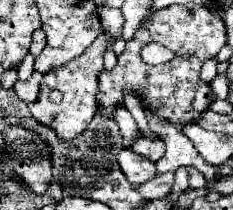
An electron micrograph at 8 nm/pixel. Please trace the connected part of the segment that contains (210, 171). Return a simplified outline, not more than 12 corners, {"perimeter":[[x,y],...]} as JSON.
{"perimeter":[[145,108],[149,128],[167,144],[157,172],[195,166],[207,182],[217,168],[199,156],[193,142],[177,126]]}

